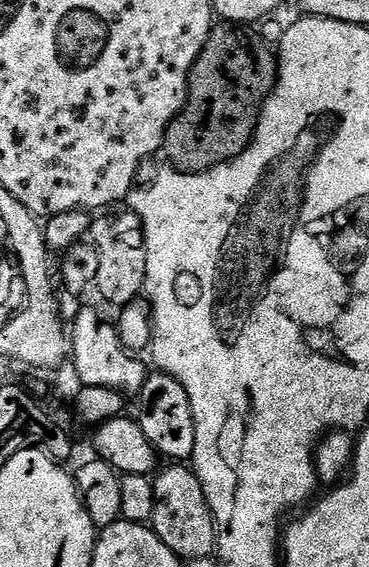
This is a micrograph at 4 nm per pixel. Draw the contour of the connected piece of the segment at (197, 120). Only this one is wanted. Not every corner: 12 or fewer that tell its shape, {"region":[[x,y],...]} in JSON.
{"region":[[214,23],[163,156],[179,172],[234,160],[277,85],[248,27]]}

